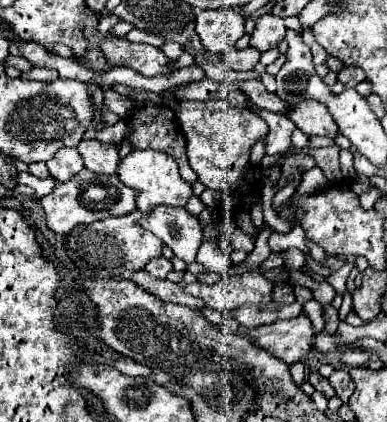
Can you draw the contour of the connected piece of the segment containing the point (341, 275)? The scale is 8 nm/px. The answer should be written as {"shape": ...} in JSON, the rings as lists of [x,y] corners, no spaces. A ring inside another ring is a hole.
{"shape":[[[354,263],[345,264],[340,270],[337,270],[331,276],[327,277],[327,281],[332,285],[336,293],[341,295],[346,291],[346,281],[354,268]]]}

